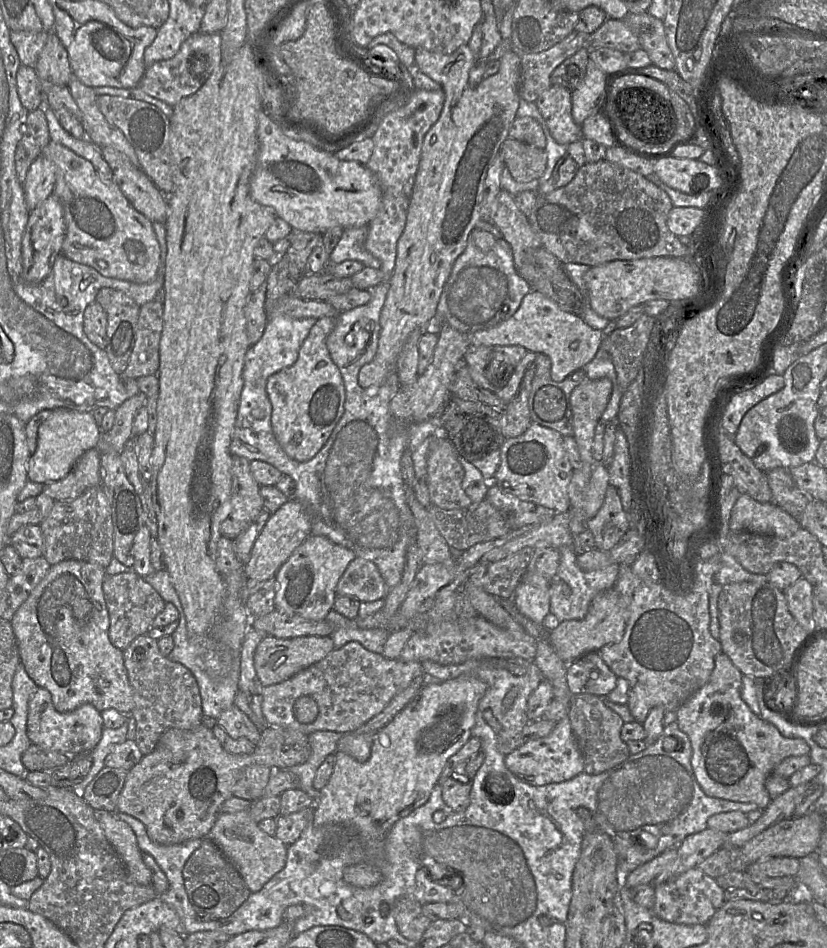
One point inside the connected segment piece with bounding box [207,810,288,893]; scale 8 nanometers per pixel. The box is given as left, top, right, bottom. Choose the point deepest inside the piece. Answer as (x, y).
(257, 856)

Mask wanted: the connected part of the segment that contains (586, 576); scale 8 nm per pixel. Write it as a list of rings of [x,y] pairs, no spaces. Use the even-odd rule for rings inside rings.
[[[562,546],[557,548],[560,552],[560,565],[557,572],[557,579],[550,585],[550,613],[554,615],[558,622],[569,620],[582,620],[588,612],[589,605],[593,598],[610,588],[613,588],[619,574],[619,565],[611,564],[605,568],[593,571],[584,571],[577,564],[577,554],[573,546]],[[567,583],[572,593],[570,597],[562,595],[562,584]]]

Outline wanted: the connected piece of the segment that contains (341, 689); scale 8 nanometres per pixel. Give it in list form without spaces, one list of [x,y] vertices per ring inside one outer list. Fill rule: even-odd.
[[[351,642],[291,678],[263,688],[262,711],[269,726],[281,726],[306,735],[316,731],[353,732],[379,714],[411,683],[423,677],[420,662],[390,660]]]

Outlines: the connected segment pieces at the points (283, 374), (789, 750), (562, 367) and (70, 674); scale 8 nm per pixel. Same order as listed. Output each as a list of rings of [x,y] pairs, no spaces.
[[[336,317],[317,319],[300,346],[295,363],[272,374],[266,382],[266,393],[272,405],[271,426],[273,434],[287,456],[298,462],[309,461],[320,451],[344,413],[345,388],[343,379],[338,367],[330,358],[326,346],[326,339],[335,325]]]
[[[723,652],[715,657],[715,667],[709,681],[684,702],[675,712],[679,729],[686,733],[692,745],[691,765],[699,785],[706,795],[725,800],[755,803],[764,810],[771,802],[765,787],[766,779],[787,757],[810,753],[803,737],[787,738],[772,724],[757,716],[741,697],[741,671]]]
[[[532,289],[509,319],[488,329],[470,335],[474,346],[523,346],[530,352],[544,353],[551,359],[551,377],[563,381],[572,372],[584,368],[596,356],[601,347],[604,332],[590,327],[577,314],[561,308],[556,302]]]
[[[64,560],[58,564],[51,565],[46,576],[33,589],[26,601],[16,610],[10,621],[19,650],[20,660],[29,677],[38,687],[48,690],[52,696],[55,709],[60,713],[73,711],[83,704],[92,704],[99,712],[114,709],[124,715],[130,715],[134,708],[134,690],[128,679],[124,664],[124,651],[115,647],[109,637],[110,617],[103,592],[103,582],[106,577],[106,569],[99,564],[81,560]]]

